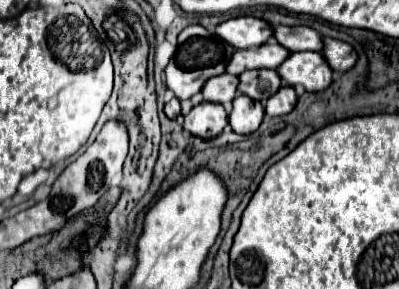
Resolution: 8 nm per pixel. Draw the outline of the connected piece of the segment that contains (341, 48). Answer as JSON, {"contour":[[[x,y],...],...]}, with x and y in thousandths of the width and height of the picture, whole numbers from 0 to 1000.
{"contour":[[[810,128],[810,176],[805,183],[810,183],[820,225],[845,253],[880,239],[895,211],[895,190],[880,156],[845,142],[845,135],[830,135],[830,128]]]}

